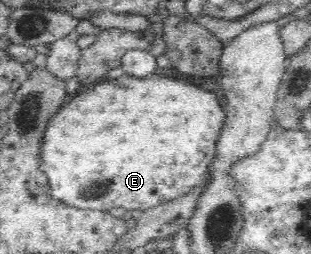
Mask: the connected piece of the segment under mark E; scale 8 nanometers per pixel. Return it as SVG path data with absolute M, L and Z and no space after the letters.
M125 74L82 87L47 124L37 168L45 174L50 198L70 209L109 211L121 207L139 214L189 192L216 157L226 113L219 92L202 90L173 76L136 78Z

